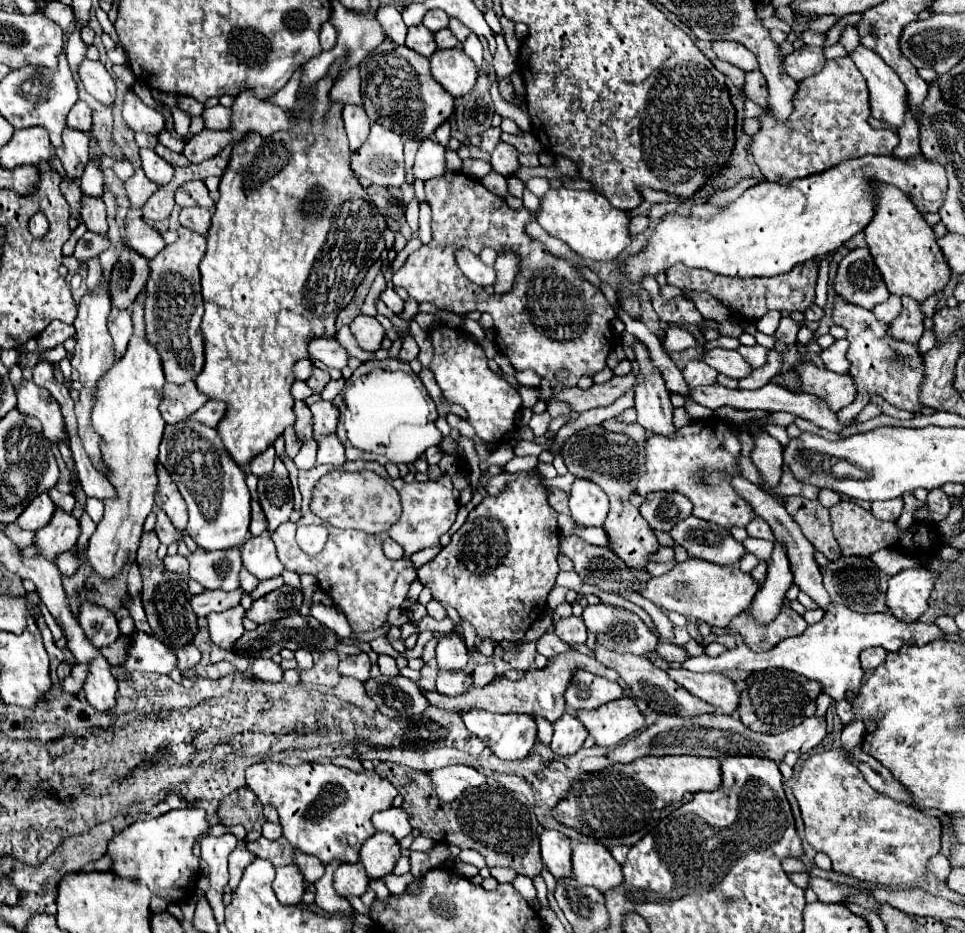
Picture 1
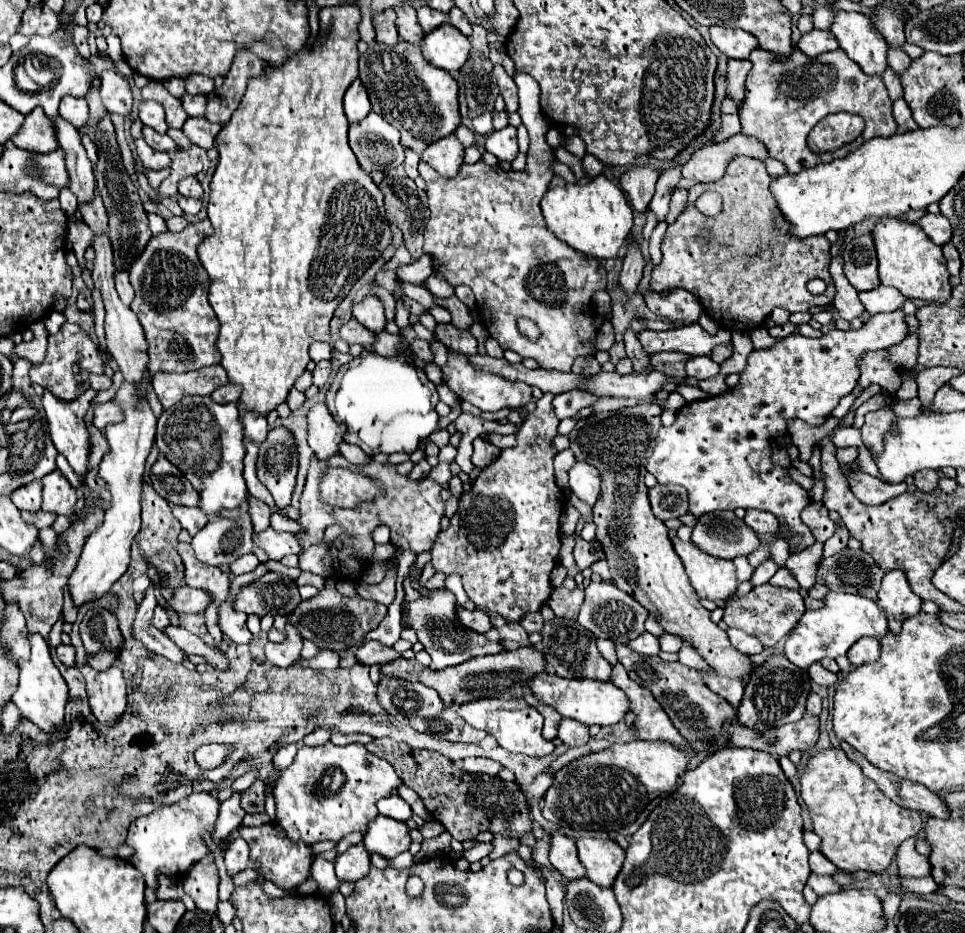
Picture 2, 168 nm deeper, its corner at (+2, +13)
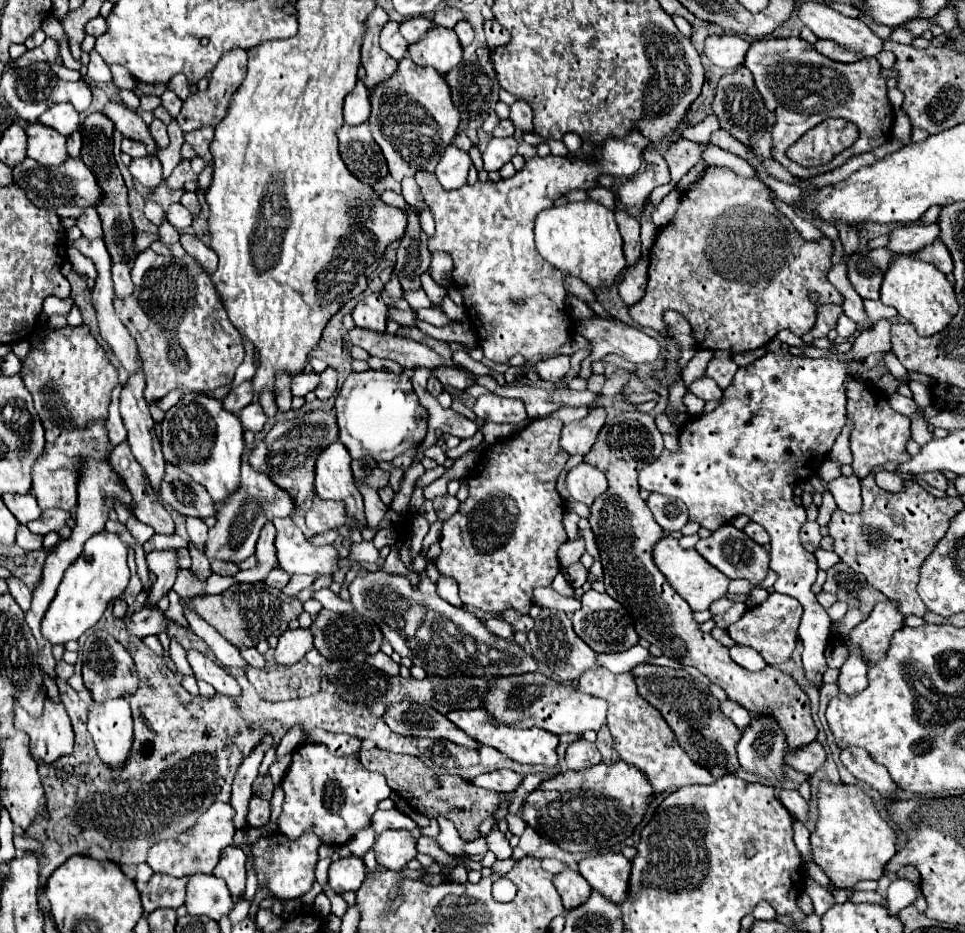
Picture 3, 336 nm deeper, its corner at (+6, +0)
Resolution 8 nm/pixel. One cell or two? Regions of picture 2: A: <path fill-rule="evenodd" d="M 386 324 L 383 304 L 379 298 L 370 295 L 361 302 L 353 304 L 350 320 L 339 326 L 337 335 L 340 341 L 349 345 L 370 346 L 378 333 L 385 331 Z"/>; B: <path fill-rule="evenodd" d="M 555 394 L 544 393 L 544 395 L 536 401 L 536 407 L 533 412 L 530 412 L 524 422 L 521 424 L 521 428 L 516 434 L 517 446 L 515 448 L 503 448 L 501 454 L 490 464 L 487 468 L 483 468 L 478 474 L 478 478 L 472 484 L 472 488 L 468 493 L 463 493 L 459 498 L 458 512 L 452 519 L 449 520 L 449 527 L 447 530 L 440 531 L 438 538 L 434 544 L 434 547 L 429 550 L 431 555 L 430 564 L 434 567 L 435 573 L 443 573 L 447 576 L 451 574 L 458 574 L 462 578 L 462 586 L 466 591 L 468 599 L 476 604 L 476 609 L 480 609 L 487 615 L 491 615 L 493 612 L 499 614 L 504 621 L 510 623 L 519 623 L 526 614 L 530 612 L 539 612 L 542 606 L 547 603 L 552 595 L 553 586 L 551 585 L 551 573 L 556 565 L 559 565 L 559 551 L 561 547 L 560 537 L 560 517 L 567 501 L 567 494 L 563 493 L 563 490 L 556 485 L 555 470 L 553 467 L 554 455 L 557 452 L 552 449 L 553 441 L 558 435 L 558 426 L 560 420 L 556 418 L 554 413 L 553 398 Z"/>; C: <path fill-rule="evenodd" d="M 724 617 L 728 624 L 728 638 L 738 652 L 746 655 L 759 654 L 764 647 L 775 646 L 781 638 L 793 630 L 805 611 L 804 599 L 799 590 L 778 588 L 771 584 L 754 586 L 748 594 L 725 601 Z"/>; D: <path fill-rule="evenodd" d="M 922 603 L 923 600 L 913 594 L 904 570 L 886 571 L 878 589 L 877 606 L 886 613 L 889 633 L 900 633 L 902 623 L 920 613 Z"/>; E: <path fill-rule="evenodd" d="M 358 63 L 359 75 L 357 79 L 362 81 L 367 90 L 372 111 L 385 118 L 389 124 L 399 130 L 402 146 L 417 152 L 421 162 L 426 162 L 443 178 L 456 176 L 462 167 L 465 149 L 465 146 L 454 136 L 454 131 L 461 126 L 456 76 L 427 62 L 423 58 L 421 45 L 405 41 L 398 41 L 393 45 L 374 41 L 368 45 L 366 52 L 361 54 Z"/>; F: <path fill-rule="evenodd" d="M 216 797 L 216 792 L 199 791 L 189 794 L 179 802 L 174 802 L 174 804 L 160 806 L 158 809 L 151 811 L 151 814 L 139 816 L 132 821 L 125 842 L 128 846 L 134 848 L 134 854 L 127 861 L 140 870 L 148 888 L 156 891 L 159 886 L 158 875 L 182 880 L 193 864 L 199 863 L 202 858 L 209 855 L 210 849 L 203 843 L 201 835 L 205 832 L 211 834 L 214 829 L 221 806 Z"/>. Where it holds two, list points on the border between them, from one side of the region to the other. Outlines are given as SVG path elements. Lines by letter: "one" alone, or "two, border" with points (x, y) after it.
A: two, border (351, 317), (364, 326), (376, 335)
B: one
C: two, border (729, 627), (736, 627), (749, 635), (753, 635), (764, 646)
D: one
E: two, border (453, 133), (432, 141), (419, 154)
F: one

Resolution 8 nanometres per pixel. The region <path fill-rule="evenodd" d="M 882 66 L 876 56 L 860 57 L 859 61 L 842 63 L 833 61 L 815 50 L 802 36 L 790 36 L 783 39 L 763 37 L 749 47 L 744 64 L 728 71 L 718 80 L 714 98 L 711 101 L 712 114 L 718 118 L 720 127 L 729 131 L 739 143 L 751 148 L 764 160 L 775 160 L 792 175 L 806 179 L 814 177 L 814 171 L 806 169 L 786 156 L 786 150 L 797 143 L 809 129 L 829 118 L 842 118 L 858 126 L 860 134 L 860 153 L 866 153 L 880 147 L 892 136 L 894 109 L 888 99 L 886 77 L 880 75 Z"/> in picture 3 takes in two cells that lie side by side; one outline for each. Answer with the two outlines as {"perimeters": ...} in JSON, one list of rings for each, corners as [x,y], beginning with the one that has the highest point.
{"perimeters":[[[[802,36],[783,39],[763,37],[749,47],[744,64],[751,71],[755,87],[763,97],[767,110],[775,114],[771,132],[774,160],[792,175],[806,179],[814,177],[814,171],[806,169],[786,156],[786,150],[797,143],[809,129],[829,118],[842,118],[858,126],[860,153],[880,147],[892,136],[894,109],[888,99],[886,77],[880,75],[882,66],[876,56],[860,57],[859,61],[842,63],[833,61],[815,50]]],[[[741,64],[737,69],[728,71],[718,80],[711,106],[712,114],[718,118],[722,129],[729,131],[734,139],[751,148],[762,159],[774,160],[771,132],[775,124],[775,114],[767,110],[762,95],[755,87],[752,73],[745,65]]]]}

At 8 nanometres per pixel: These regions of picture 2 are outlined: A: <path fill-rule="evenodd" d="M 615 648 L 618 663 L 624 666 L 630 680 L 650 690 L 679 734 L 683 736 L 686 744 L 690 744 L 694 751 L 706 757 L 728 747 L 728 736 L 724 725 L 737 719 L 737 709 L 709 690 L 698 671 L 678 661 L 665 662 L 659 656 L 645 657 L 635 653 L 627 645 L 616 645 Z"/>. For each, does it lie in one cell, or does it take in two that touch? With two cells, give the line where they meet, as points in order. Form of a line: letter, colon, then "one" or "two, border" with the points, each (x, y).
A: one

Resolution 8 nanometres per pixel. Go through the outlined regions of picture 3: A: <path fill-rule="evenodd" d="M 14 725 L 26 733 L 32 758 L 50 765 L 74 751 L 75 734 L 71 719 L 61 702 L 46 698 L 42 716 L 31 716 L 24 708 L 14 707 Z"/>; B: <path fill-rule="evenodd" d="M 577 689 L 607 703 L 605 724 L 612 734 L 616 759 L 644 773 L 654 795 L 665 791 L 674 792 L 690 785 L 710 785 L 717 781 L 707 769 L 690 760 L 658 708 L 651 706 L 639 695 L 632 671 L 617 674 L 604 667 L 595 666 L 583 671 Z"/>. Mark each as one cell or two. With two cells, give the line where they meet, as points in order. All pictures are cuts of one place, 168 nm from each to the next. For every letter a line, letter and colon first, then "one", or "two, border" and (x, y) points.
A: one
B: one

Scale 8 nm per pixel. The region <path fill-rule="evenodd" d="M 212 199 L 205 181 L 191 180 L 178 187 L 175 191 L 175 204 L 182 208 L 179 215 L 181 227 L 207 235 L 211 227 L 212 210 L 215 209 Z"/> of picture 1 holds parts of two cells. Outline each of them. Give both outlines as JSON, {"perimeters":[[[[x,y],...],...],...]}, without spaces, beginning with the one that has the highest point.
{"perimeters":[[[[191,180],[183,183],[175,191],[175,204],[181,208],[204,207],[209,210],[215,209],[215,202],[205,185],[205,181]]],[[[204,207],[182,208],[179,215],[181,227],[189,231],[207,235],[211,227],[212,211]]]]}

